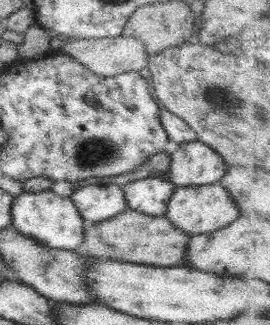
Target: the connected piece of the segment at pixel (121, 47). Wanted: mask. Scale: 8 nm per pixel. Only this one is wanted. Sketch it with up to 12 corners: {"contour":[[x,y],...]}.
{"contour":[[134,37],[64,39],[55,53],[100,77],[148,67]]}

